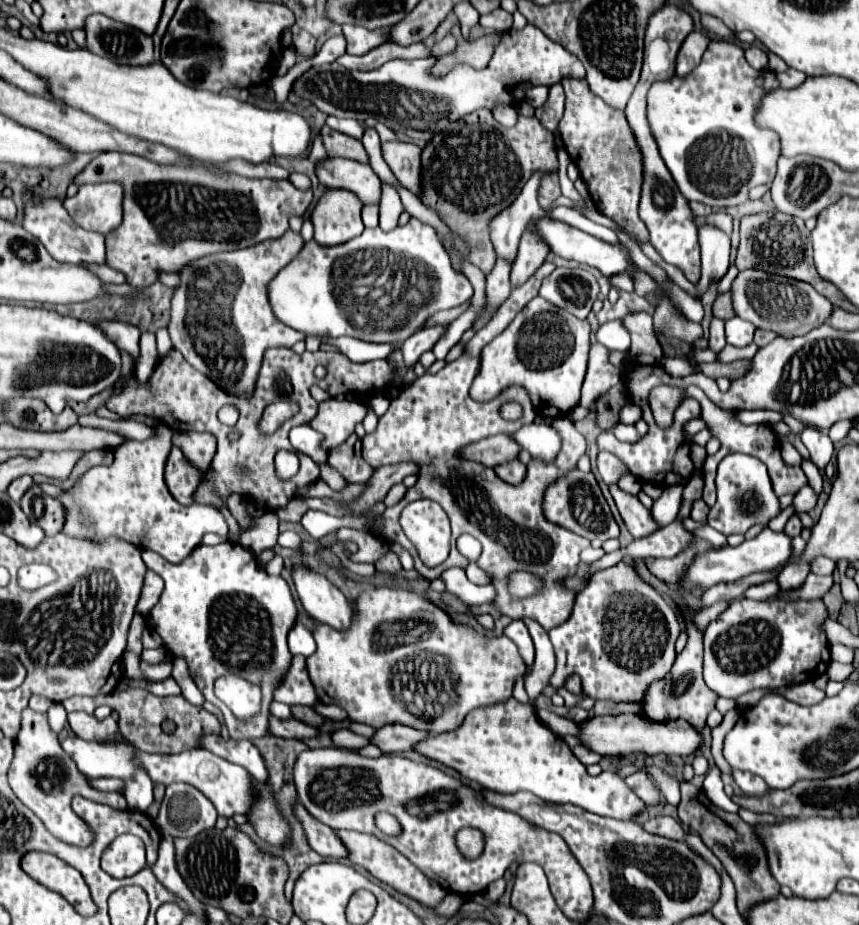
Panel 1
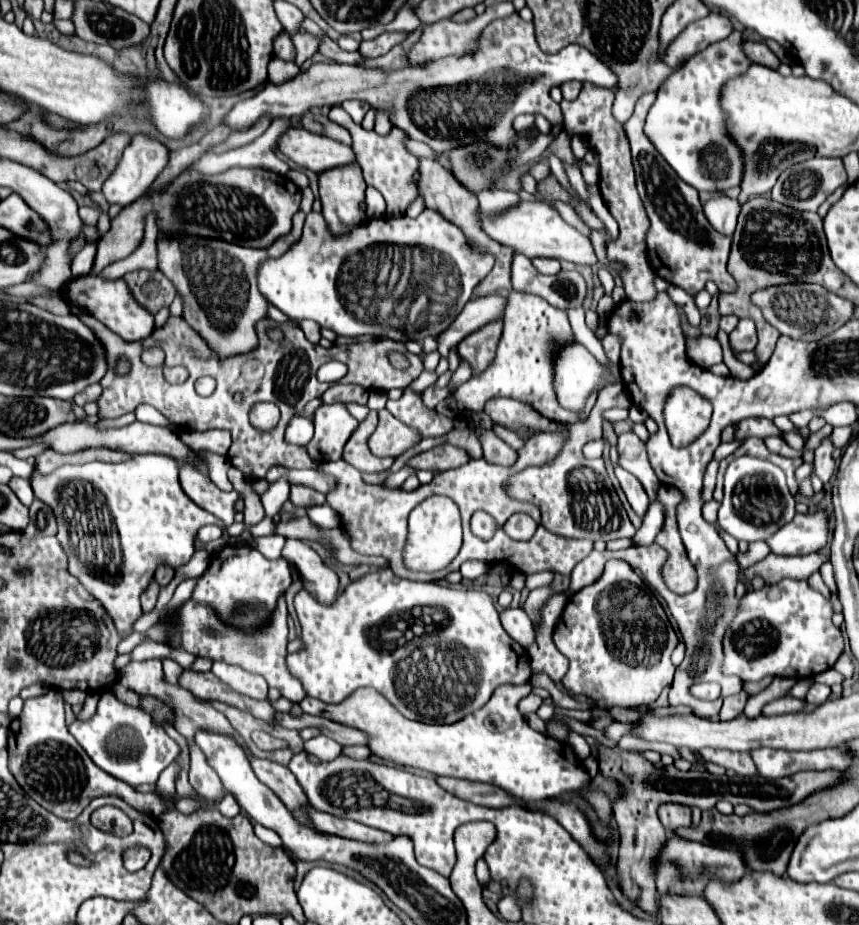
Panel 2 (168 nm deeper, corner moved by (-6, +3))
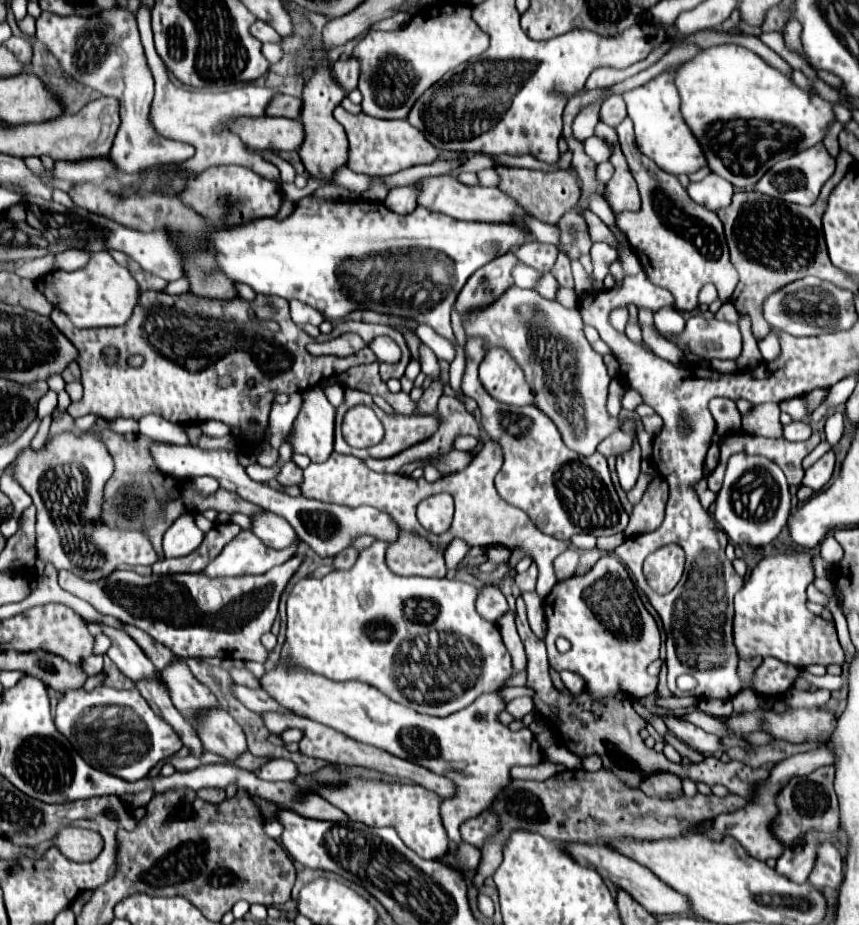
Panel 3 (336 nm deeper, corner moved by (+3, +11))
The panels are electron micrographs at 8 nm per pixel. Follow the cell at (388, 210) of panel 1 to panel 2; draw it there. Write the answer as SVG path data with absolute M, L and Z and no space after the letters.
M331 108L329 118L333 122L337 122L339 126L343 126L343 128L349 130L349 134L353 138L353 150L357 154L357 162L359 162L359 166L363 170L363 178L365 178L367 186L373 186L373 188L377 188L383 194L383 198L387 202L387 216L393 216L393 218L403 216L405 210L407 210L407 206L419 196L417 184L413 180L413 174L417 172L419 162L403 146L403 138L407 134L399 132L399 128L393 128L387 136L377 136L377 132L363 130L359 124L355 124L351 120L351 116L343 108Z

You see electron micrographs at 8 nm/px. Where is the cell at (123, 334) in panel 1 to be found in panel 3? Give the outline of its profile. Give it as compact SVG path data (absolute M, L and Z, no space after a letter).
M108 252L94 254L88 264L74 272L56 270L42 276L36 288L46 296L46 300L66 314L66 318L76 328L100 328L100 326L122 326L138 300L138 284L126 266L120 266Z

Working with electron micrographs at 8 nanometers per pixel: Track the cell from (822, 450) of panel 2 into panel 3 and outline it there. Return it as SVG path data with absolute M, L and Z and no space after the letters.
M834 452L824 454L814 466L810 466L810 468L806 470L806 476L804 476L802 484L808 486L808 488L812 488L814 492L822 490L822 488L828 484L828 480L832 478L832 472L834 472L834 460L836 460Z

